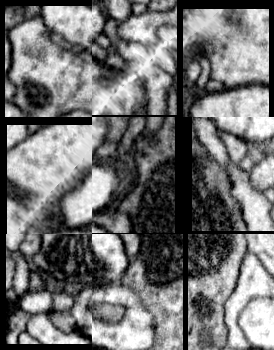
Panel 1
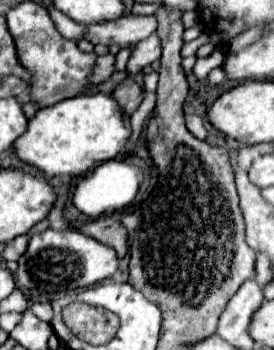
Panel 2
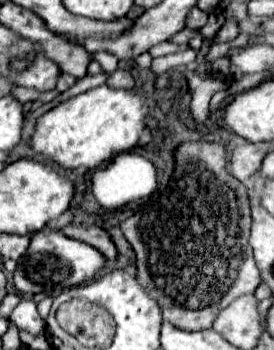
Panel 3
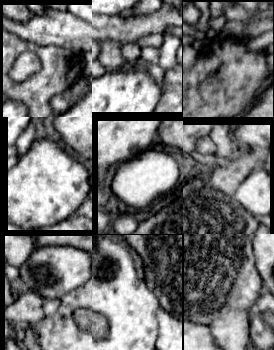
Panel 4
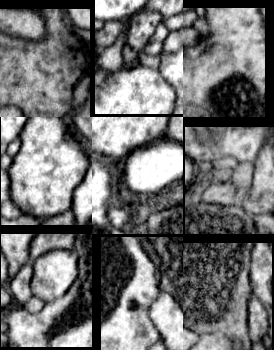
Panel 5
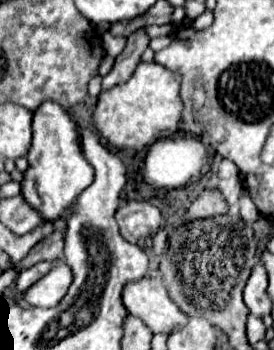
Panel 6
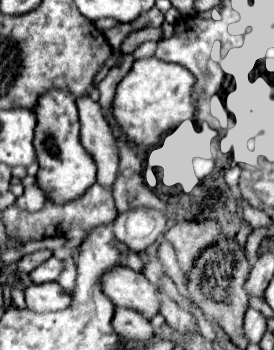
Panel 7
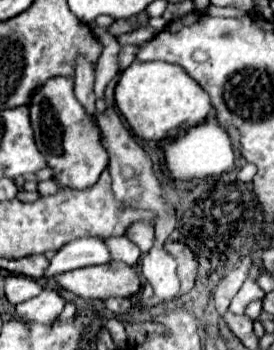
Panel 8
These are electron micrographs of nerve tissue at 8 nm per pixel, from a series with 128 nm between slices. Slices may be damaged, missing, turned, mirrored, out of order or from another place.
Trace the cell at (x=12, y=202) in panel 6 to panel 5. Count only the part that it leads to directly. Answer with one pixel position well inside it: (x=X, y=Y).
(x=10, y=209)

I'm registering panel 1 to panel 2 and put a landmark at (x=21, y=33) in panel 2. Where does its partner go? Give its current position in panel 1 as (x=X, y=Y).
(x=22, y=43)

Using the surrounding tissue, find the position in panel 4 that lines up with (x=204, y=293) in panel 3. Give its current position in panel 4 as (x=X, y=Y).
(x=205, y=293)

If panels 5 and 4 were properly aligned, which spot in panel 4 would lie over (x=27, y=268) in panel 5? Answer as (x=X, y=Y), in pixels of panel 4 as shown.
(x=32, y=273)

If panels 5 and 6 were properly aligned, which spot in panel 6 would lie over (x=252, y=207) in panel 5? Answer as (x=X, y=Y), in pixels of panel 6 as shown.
(x=250, y=198)

